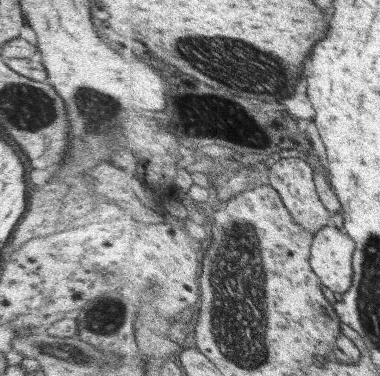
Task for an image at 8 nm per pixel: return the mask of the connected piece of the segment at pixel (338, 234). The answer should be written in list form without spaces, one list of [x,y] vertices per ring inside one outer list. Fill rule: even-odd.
[[[335,225],[324,226],[313,241],[313,270],[323,284],[335,292],[349,292],[353,286],[355,242]]]

